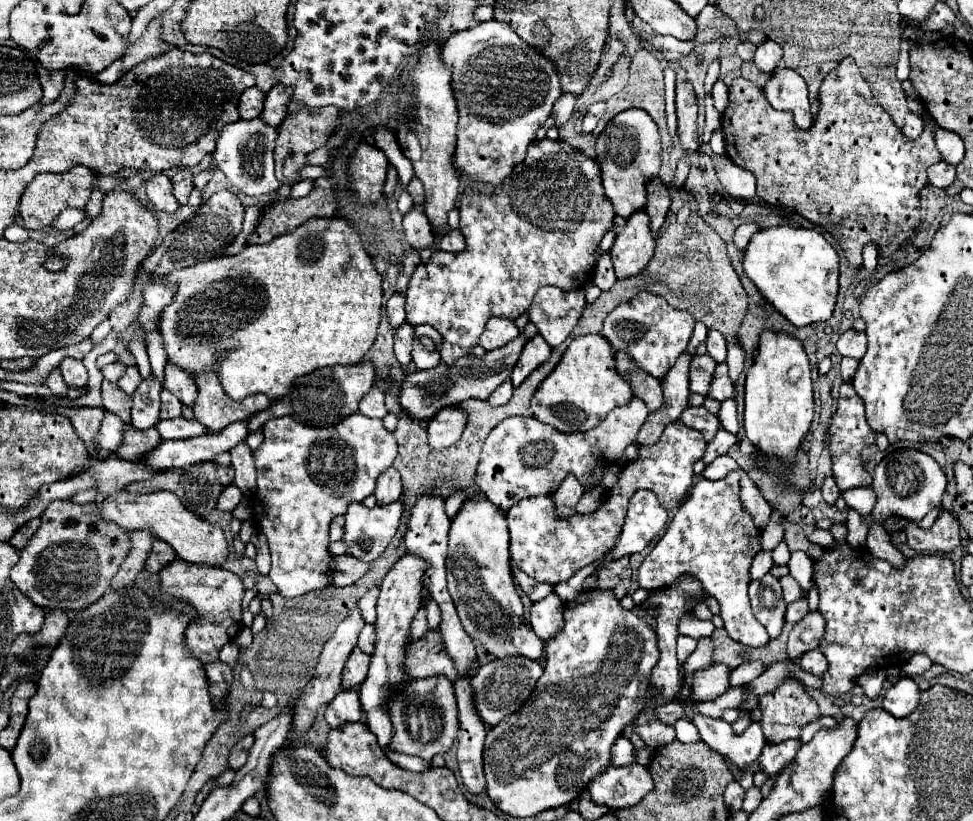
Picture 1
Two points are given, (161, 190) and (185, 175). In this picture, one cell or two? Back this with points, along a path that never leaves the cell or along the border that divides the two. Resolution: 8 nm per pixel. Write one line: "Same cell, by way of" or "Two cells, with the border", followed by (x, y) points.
Two cells, with the border (170, 179), (172, 181), (173, 186), (173, 195), (175, 196), (175, 199), (177, 199), (177, 201), (180, 203), (180, 205)

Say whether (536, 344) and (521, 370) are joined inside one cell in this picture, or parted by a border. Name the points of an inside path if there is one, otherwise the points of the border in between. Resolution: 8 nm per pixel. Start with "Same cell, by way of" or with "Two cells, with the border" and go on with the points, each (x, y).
Same cell, by way of (531, 359)

